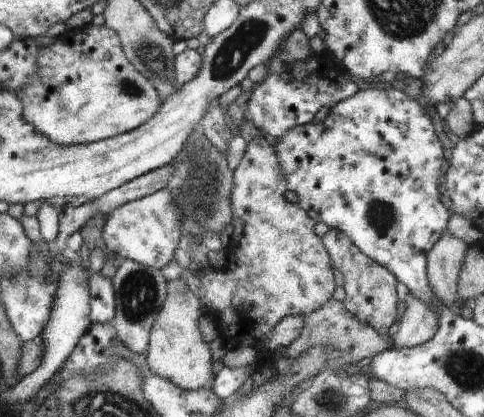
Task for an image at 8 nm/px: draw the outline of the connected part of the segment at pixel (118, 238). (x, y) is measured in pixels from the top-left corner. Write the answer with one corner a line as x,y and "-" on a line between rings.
163,188
150,196
126,203
112,211
107,217
102,238
107,249
116,256
120,255
126,260
161,271
173,260
174,252
179,247
180,218
170,195

